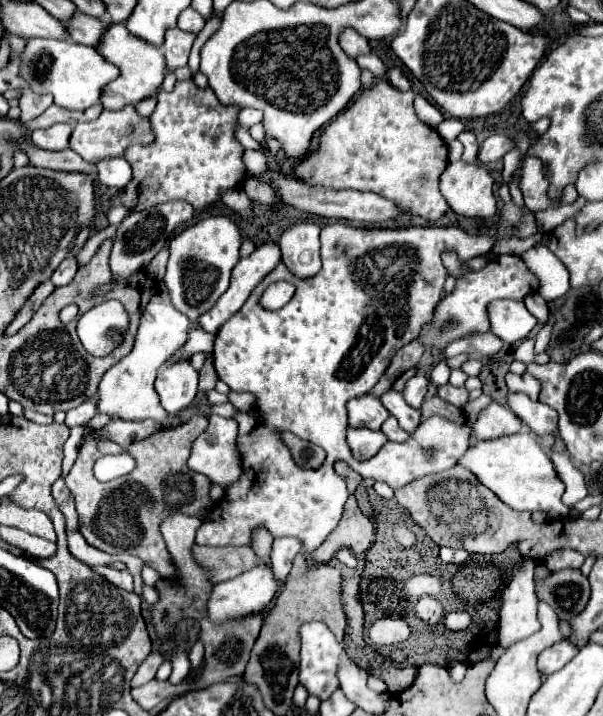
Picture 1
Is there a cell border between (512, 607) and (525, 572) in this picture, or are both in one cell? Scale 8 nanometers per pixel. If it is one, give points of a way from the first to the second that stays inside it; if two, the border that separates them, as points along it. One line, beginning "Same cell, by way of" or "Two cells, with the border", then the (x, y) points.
Same cell, by way of (519, 607)

